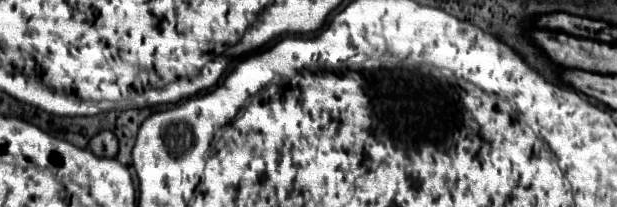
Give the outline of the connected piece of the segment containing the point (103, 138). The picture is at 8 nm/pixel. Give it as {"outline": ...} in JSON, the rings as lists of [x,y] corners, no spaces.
{"outline":[[[99,132],[97,136],[91,138],[89,142],[89,150],[95,156],[103,156],[103,158],[115,158],[117,156],[117,138],[113,132]]]}

